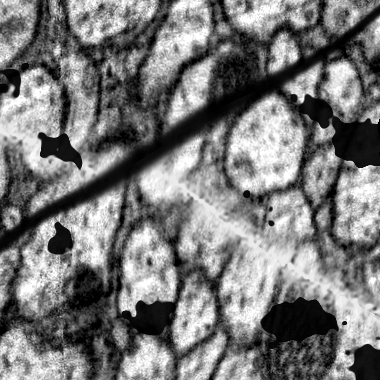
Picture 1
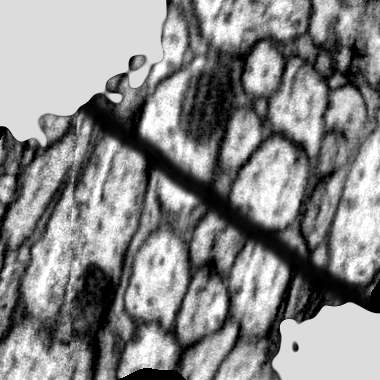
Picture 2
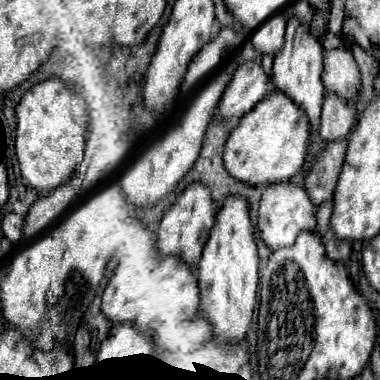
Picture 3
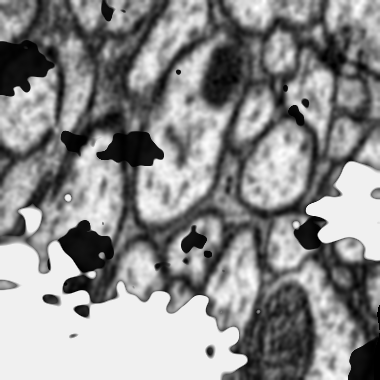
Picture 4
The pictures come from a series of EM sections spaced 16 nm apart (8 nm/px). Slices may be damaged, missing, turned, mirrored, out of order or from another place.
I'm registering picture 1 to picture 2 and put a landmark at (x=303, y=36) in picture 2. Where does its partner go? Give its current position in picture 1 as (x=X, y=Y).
(x=317, y=28)

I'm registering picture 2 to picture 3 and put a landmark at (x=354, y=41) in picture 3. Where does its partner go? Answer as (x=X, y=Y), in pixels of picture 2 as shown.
(x=362, y=79)

